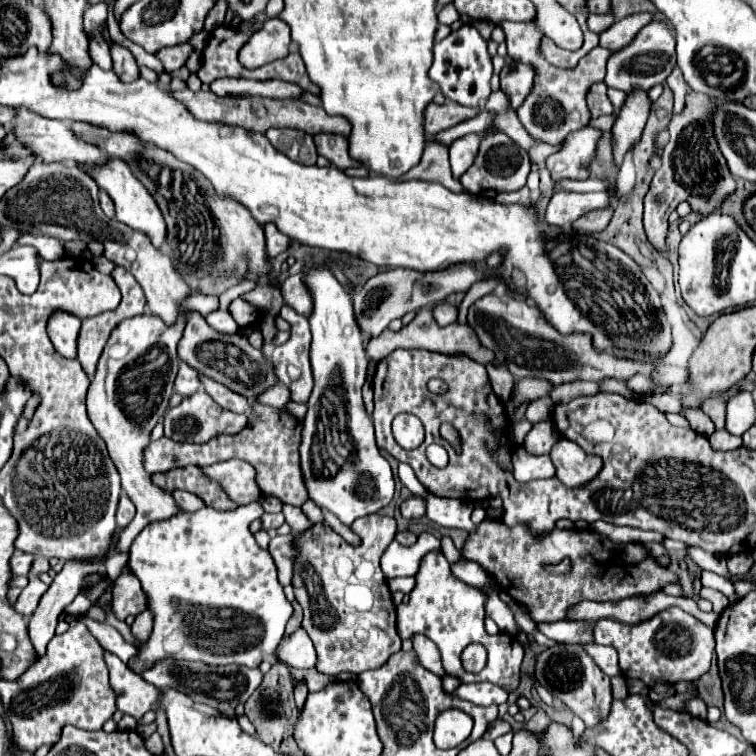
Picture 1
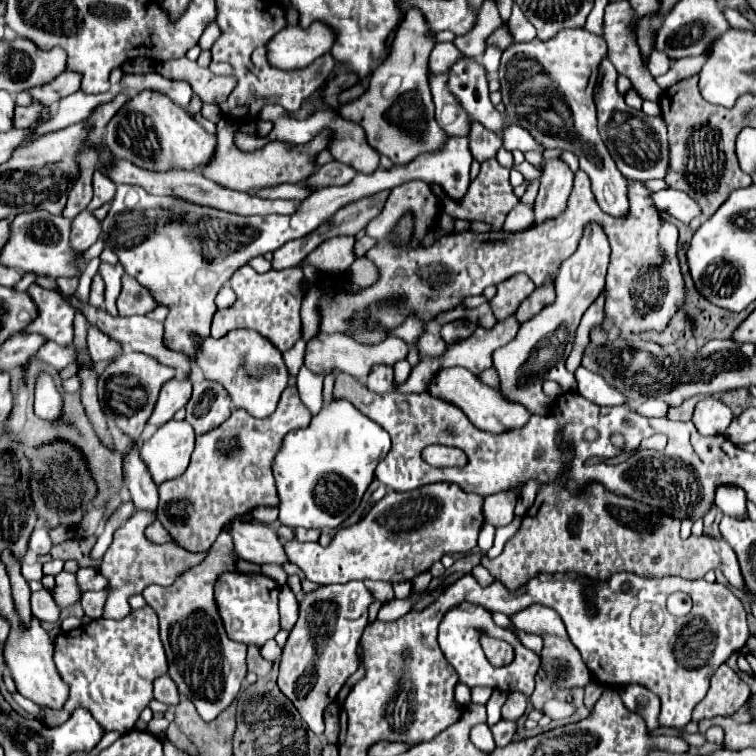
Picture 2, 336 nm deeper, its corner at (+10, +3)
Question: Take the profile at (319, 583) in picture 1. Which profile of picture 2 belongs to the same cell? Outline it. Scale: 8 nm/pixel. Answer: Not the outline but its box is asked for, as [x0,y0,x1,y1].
[277,580,371,736]

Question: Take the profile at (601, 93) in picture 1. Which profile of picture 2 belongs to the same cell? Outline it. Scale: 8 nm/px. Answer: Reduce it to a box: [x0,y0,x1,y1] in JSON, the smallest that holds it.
[594,58,669,180]

